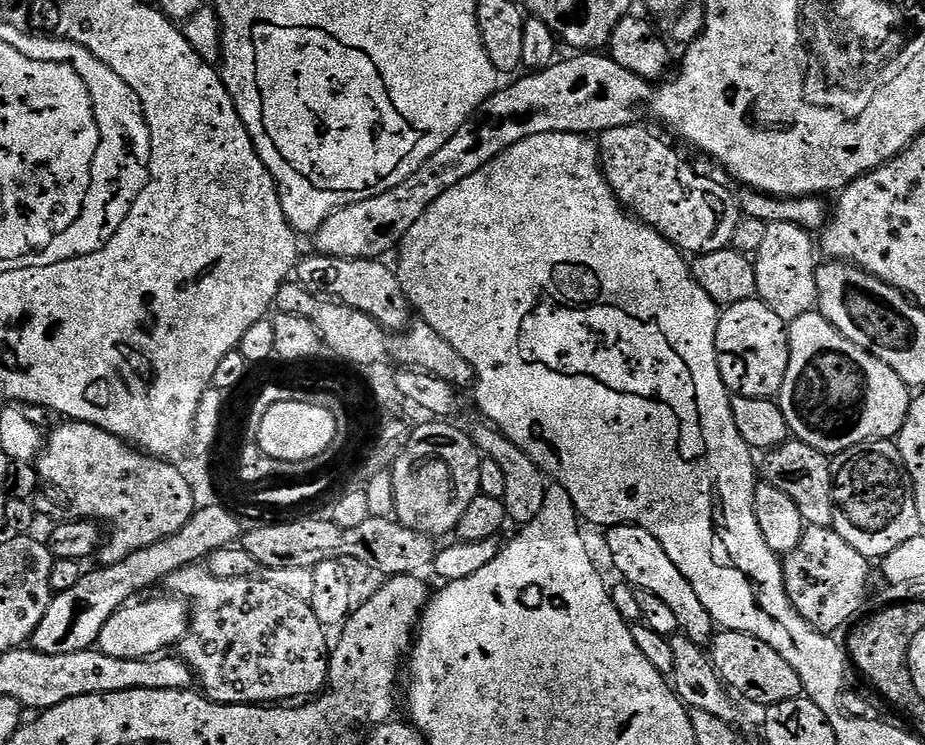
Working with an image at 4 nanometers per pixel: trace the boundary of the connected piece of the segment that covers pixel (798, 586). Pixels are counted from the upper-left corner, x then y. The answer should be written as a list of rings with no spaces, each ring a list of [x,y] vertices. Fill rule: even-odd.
[[[805,527],[802,538],[793,552],[782,560],[784,585],[792,604],[818,631],[836,634],[836,631],[859,610],[868,596],[868,575],[872,568],[869,557],[836,533],[835,527]]]

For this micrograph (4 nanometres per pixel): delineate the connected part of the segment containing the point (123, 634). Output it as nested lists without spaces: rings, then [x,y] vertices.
[[[163,594],[153,600],[140,598],[120,608],[102,626],[102,634],[98,641],[99,651],[110,654],[114,658],[134,658],[135,656],[155,656],[163,653],[171,646],[179,645],[188,632],[190,623],[190,604],[187,599],[175,594]]]

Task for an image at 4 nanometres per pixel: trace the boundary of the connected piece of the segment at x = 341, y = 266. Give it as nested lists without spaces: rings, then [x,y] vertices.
[[[324,253],[305,255],[297,264],[297,281],[309,291],[323,294],[337,301],[360,309],[372,316],[389,331],[403,331],[411,323],[412,307],[404,296],[399,273],[382,258],[346,259],[339,254],[328,256]]]

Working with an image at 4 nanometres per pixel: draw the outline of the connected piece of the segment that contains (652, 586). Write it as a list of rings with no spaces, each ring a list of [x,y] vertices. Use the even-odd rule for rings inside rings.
[[[618,524],[609,527],[607,532],[608,552],[612,555],[612,564],[626,579],[637,580],[643,591],[658,594],[658,598],[662,598],[666,606],[676,611],[681,629],[689,636],[707,637],[713,631],[714,623],[702,604],[702,598],[698,598],[698,593],[694,586],[690,586],[686,574],[682,574],[682,570],[678,570],[678,566],[670,562],[670,554],[662,550],[662,542],[658,542],[658,538],[650,534],[650,530],[639,528],[637,524]]]

